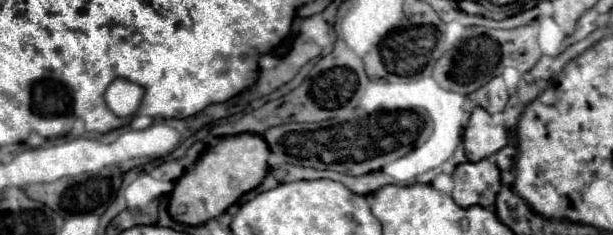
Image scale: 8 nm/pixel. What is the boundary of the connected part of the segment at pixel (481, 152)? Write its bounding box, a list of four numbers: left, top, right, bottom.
[464,107,506,161]

